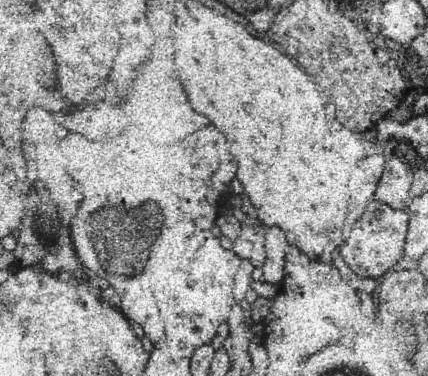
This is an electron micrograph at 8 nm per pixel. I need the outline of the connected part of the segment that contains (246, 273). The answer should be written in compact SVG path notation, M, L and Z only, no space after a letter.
M244 262L236 274L236 280L232 284L232 294L234 294L234 300L236 302L242 302L244 296L246 296L246 290L248 290L248 278L250 278L250 272L254 270L254 266L250 262Z

